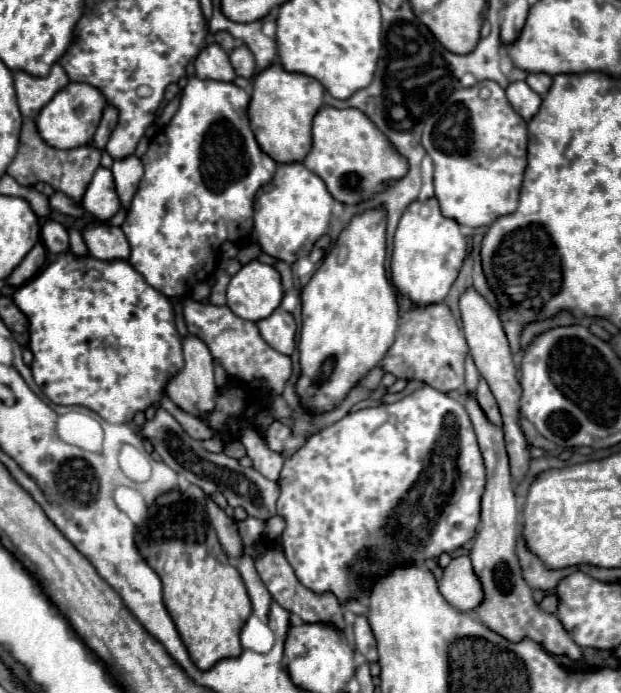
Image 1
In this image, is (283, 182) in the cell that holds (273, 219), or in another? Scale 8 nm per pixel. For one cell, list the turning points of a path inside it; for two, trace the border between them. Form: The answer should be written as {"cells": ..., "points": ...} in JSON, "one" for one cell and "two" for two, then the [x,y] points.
{"cells":"one","points":[[272,214]]}

